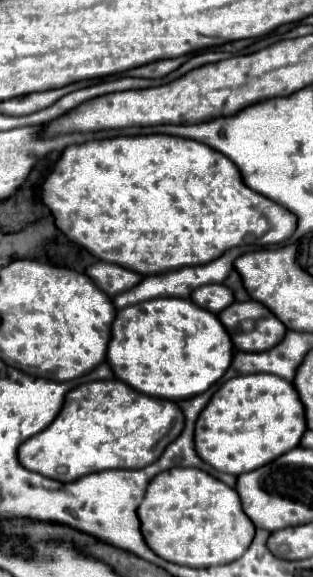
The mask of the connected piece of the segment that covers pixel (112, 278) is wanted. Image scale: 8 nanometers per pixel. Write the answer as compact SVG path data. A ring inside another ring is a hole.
M96 262L96 264L88 266L86 274L110 298L124 290L130 290L142 278L140 274L136 274L132 270L126 270L118 264L108 264L108 262Z

